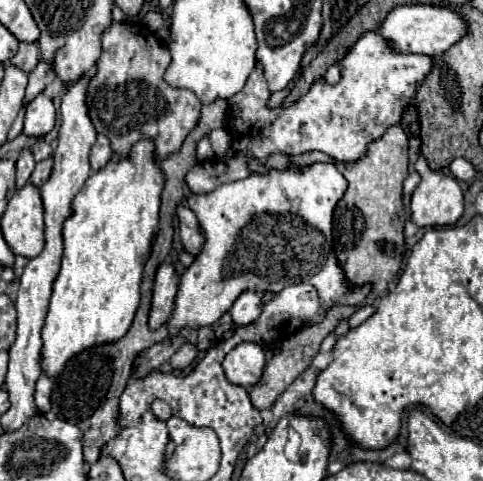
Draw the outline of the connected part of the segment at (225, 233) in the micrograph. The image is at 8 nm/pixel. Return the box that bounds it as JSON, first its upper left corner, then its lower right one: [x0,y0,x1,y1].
[170,162,370,336]

